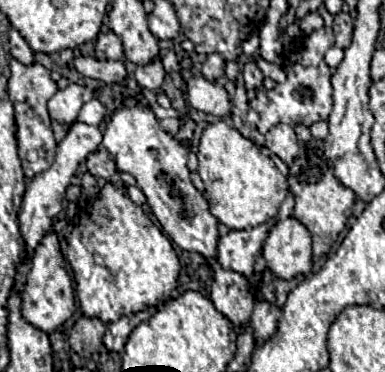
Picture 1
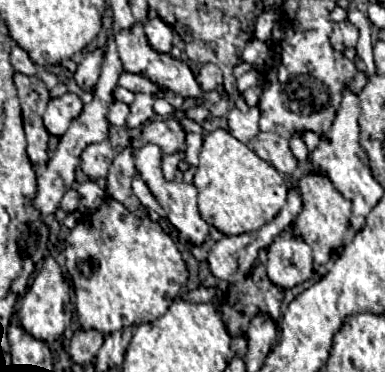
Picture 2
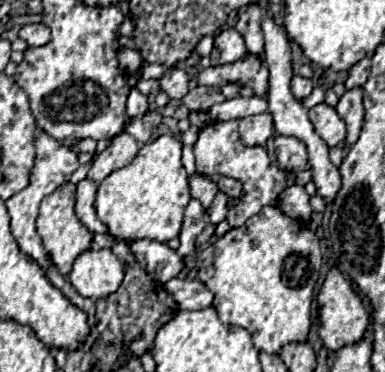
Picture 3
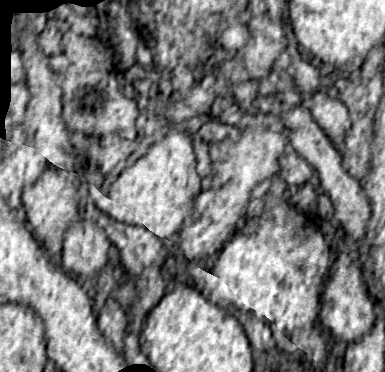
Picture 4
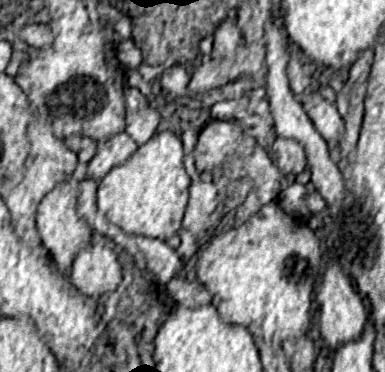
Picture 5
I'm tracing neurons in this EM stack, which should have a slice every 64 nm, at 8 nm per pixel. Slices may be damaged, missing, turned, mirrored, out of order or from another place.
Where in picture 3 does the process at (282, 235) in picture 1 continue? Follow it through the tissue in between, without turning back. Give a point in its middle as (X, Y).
(97, 272)

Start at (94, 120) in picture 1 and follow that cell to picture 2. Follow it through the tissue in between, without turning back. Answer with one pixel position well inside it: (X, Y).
(117, 114)

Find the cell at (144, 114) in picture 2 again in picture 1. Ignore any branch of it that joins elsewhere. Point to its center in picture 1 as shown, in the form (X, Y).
(150, 77)

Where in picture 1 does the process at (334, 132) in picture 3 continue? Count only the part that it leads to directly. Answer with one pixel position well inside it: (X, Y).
(65, 105)

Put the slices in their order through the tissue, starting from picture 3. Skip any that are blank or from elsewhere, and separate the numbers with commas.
3, 5, 2, 4, 1

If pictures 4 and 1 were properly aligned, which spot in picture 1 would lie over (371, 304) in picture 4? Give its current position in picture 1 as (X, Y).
(23, 297)

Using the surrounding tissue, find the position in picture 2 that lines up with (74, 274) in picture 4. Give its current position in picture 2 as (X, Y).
(300, 281)

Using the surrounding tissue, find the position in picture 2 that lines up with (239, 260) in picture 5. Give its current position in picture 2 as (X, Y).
(145, 260)

